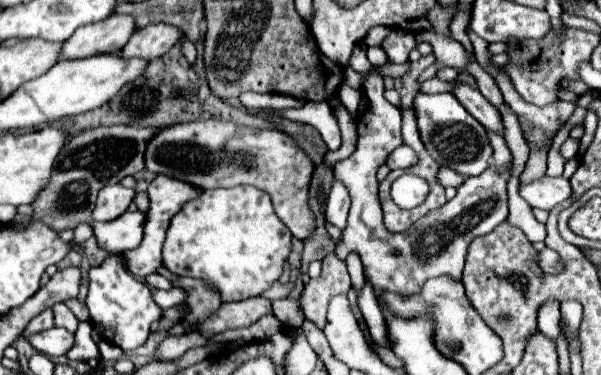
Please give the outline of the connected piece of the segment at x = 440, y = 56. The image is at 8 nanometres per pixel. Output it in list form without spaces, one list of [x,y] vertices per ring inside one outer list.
[[[415,32],[415,38],[417,42],[429,42],[435,50],[435,64],[429,66],[425,72],[422,72],[419,76],[417,83],[420,86],[427,78],[433,78],[433,74],[437,72],[437,68],[441,64],[447,64],[447,66],[455,66],[459,72],[467,72],[465,70],[465,64],[467,64],[467,54],[463,50],[463,46],[451,38],[451,36],[437,36],[437,32]]]

